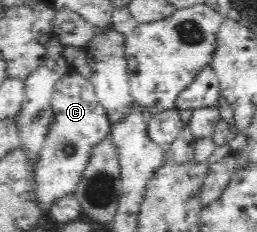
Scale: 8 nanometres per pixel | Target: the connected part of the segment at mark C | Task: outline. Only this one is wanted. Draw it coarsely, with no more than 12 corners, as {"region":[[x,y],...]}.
{"region":[[58,80],[34,164],[37,204],[75,194],[112,124],[94,85]]}

